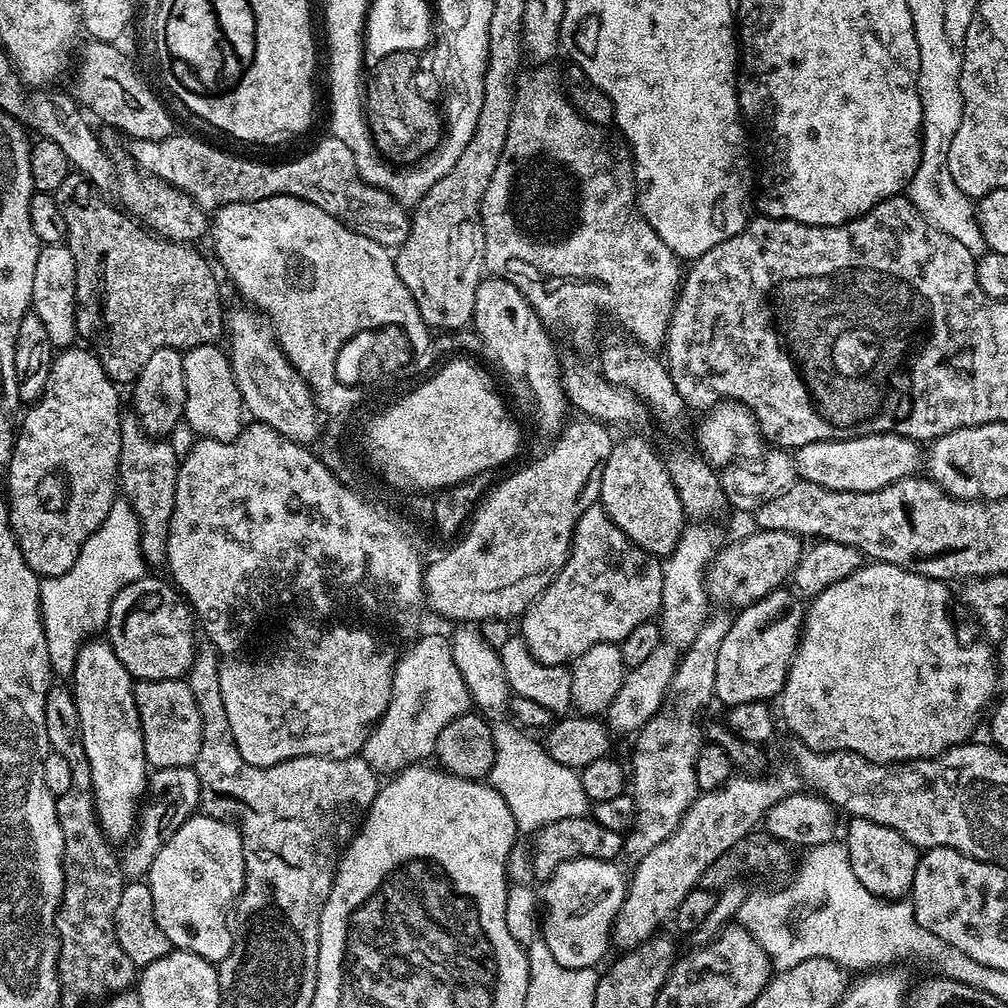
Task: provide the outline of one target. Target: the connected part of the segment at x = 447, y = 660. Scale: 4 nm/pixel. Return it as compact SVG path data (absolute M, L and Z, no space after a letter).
M447 635L424 636L405 656L401 655L396 662L392 697L384 711L384 717L377 720L368 740L362 749L362 758L381 777L388 778L399 773L401 768L419 765L427 756L431 757L436 750L436 739L442 734L445 726L450 726L454 718L458 718L470 708L470 697L466 682L462 682L462 674L458 674L458 666L454 666L452 641Z

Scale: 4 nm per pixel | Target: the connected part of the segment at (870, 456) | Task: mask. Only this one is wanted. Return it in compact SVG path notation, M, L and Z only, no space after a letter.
M883 432L873 436L855 436L849 440L819 440L795 449L796 470L801 481L817 484L839 492L869 492L890 486L904 476L911 476L922 464L922 448L917 441L899 436L896 432Z

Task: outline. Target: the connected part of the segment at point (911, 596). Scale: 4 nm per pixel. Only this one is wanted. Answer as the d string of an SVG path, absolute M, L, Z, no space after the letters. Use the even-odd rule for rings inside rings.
M892 568L877 569L850 574L822 590L807 605L802 635L778 697L778 712L783 723L784 720L788 723L791 735L815 752L853 752L875 764L930 760L971 737L968 735L975 730L984 707L986 712L997 695L998 656L988 644L963 644L956 637L956 628L948 617L949 585L945 581ZM866 684L932 684L932 718L904 722L900 732L888 720L882 726L872 722L872 714L868 716L868 712L876 708L876 702L866 702Z

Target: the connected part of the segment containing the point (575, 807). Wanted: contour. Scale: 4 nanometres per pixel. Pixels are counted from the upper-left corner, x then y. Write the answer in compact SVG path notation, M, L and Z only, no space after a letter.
M504 718L495 719L491 723L495 760L488 782L493 791L502 794L517 831L534 834L550 822L587 815L592 803L586 798L579 773L555 762L543 743L530 738L531 735L515 721L500 719Z

